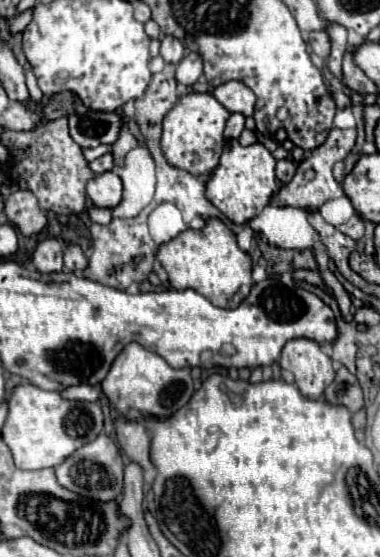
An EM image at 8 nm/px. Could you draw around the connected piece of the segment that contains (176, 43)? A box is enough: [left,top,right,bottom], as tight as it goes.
[161,37,185,65]

